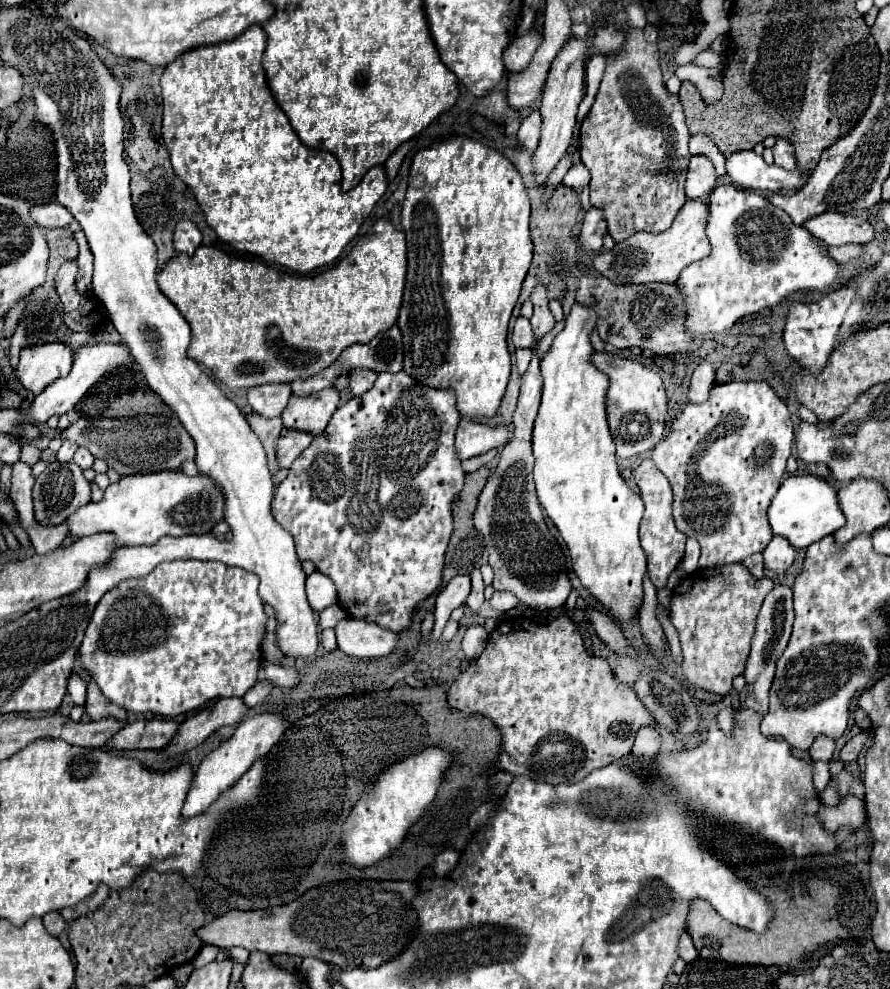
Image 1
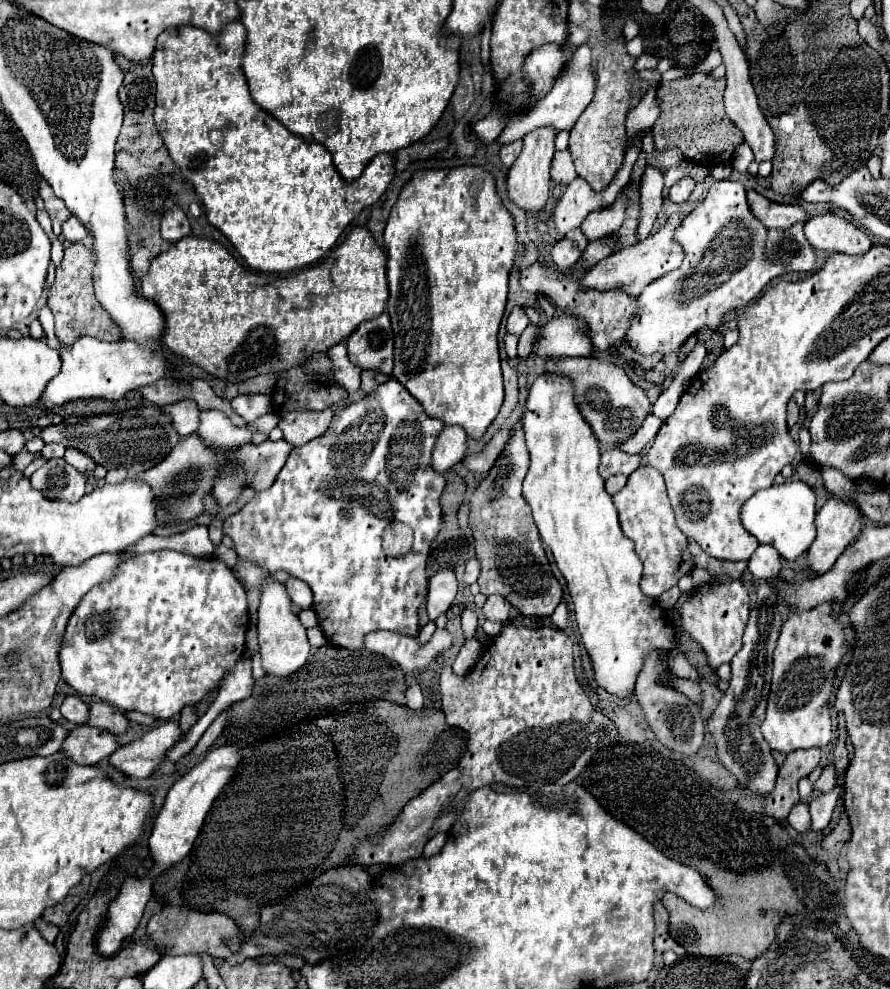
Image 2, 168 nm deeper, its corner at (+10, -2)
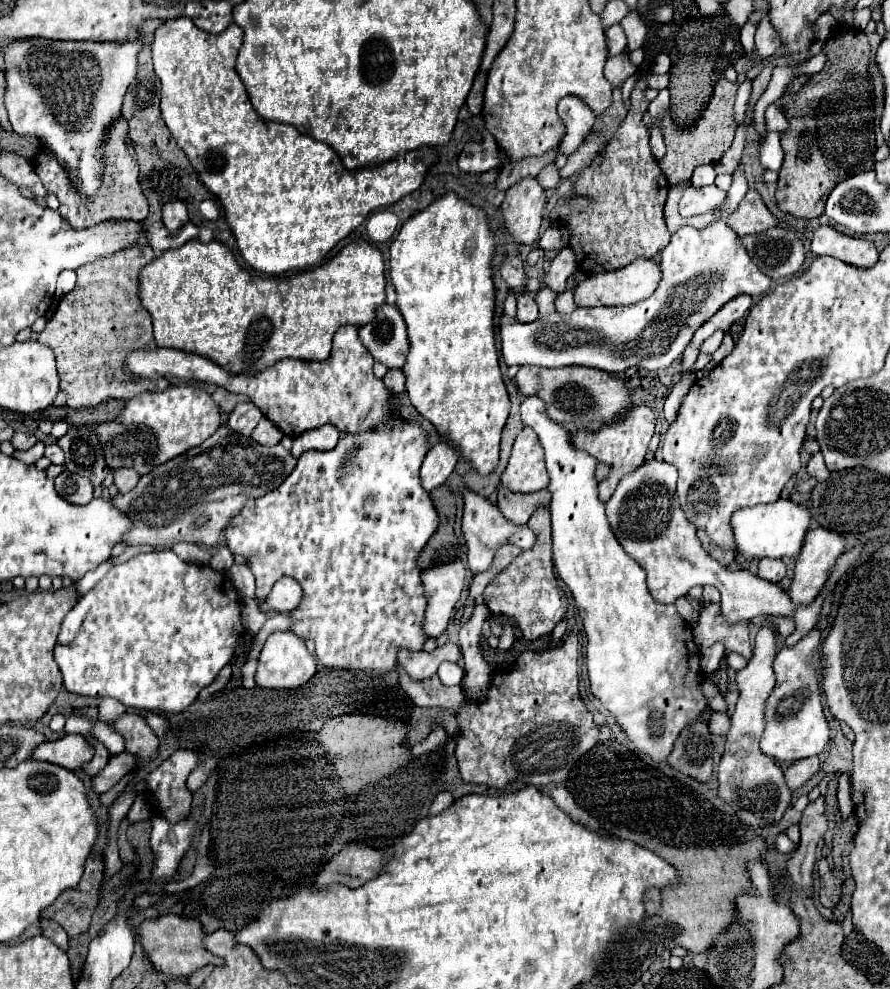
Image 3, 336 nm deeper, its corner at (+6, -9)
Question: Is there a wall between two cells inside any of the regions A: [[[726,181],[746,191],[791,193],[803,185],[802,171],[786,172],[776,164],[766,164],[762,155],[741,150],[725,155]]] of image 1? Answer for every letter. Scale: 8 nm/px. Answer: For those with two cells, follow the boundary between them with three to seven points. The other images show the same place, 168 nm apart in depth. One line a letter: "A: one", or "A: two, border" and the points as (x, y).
A: one

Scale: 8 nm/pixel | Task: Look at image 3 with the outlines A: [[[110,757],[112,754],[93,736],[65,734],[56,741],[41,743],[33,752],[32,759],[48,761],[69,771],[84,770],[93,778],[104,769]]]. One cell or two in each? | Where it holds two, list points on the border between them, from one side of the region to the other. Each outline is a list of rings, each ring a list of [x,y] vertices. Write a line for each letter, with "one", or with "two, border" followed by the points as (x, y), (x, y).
A: two, border (86, 736), (92, 744), (93, 757), (84, 769)

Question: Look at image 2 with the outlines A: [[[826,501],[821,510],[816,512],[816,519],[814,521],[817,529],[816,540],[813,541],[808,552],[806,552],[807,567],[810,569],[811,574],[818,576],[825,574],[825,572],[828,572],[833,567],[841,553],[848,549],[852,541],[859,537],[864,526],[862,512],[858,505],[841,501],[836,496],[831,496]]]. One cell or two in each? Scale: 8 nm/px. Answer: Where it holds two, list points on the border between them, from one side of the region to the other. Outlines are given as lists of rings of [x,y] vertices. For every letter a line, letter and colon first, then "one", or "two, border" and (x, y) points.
A: one

